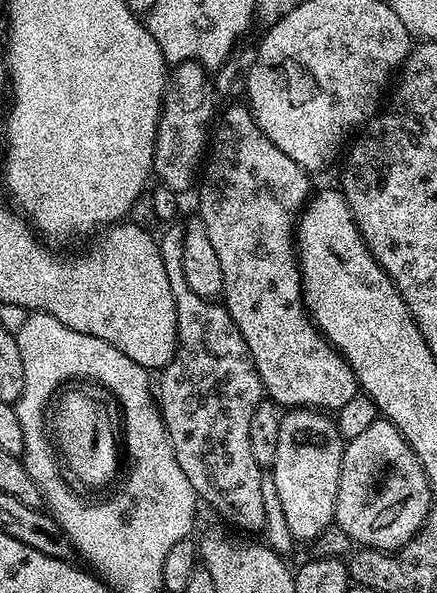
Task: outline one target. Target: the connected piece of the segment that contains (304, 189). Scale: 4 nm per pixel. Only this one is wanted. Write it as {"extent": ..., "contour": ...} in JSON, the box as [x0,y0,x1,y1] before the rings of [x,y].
{"extent":[196,105,360,411],"contour":[[[230,105],[220,117],[221,113],[204,161],[206,174],[201,174],[197,186],[196,213],[202,218],[208,240],[220,258],[221,296],[226,310],[232,315],[240,335],[244,335],[244,343],[248,343],[248,351],[256,363],[256,371],[269,400],[287,410],[336,411],[344,407],[348,399],[359,396],[360,390],[352,367],[323,337],[302,300],[302,274],[298,272],[296,256],[296,222],[312,193],[311,174],[302,169],[296,159],[288,159],[288,155],[284,155],[284,151],[280,151],[264,131],[260,131],[249,105]]]}

